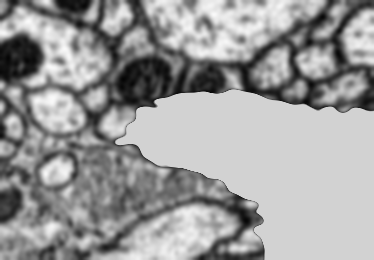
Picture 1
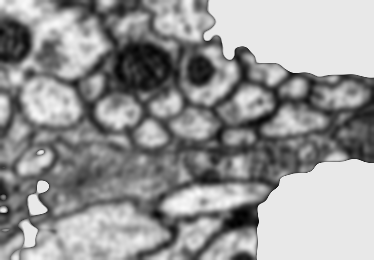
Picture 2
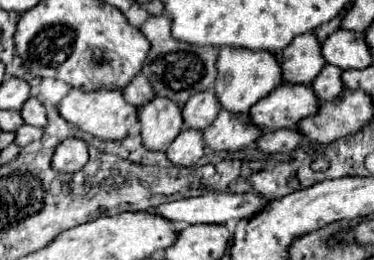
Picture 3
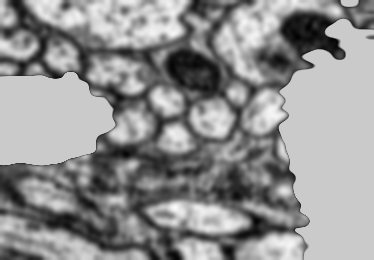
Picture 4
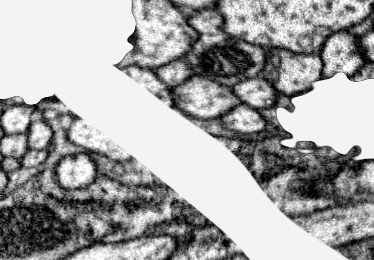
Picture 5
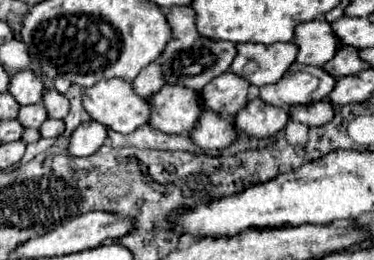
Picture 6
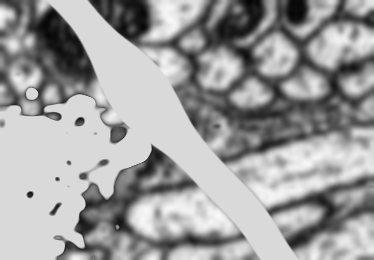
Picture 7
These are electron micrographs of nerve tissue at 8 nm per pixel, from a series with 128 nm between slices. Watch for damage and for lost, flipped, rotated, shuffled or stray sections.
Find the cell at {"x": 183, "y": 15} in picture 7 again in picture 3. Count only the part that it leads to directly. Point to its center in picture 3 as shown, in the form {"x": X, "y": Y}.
{"x": 73, "y": 37}

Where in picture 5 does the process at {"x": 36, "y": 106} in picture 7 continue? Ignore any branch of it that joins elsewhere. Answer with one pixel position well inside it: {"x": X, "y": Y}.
{"x": 14, "y": 145}

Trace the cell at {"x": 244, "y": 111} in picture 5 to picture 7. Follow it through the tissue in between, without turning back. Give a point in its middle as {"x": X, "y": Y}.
{"x": 248, "y": 94}

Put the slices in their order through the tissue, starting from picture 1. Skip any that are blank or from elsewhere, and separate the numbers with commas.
1, 2, 3, 4, 5, 6, 7

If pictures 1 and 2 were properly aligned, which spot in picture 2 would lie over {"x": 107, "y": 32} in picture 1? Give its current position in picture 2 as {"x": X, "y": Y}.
{"x": 84, "y": 21}

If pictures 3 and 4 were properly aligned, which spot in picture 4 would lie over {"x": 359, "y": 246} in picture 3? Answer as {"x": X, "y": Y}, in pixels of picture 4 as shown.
{"x": 13, "y": 250}

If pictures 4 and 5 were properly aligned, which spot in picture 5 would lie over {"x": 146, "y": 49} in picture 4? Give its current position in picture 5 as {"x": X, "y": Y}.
{"x": 255, "y": 49}

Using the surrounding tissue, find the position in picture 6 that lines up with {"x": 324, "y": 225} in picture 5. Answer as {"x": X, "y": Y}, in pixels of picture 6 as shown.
{"x": 291, "y": 241}

